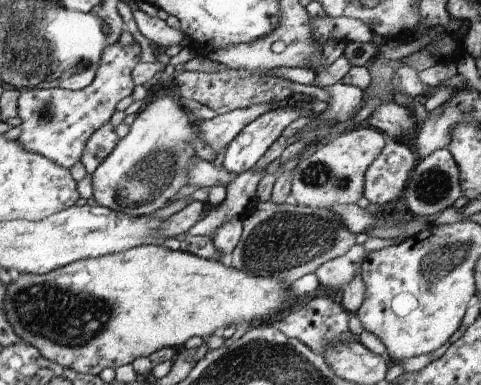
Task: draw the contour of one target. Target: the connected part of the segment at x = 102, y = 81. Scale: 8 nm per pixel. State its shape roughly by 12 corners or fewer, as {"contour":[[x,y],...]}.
{"contour":[[137,42],[109,47],[93,84],[22,90],[19,144],[70,169],[132,93]]}

